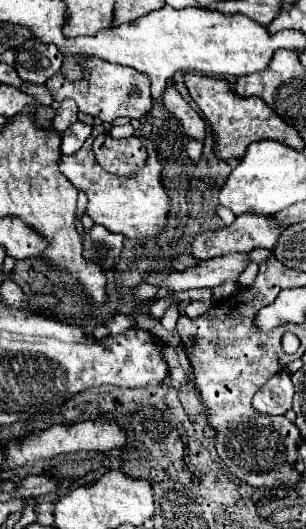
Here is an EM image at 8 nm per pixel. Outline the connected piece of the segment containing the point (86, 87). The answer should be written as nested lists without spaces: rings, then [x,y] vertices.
[[[89,58],[83,66],[83,78],[73,82],[69,78],[65,78],[63,74],[53,74],[47,82],[45,82],[47,90],[51,92],[53,100],[63,102],[65,98],[71,98],[77,102],[81,112],[87,112],[91,116],[99,116],[101,120],[115,120],[119,116],[127,116],[127,118],[141,118],[145,116],[151,106],[151,82],[145,74],[133,70],[133,68],[125,68],[119,64],[109,64],[105,60],[97,60],[97,58]]]

